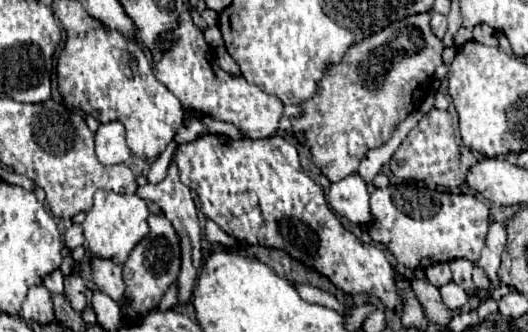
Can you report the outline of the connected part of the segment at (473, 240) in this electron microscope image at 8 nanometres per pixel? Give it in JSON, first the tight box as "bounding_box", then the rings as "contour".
{"bounding_box":[367,182,489,268],"contour":[[[415,182],[399,184],[399,192],[397,186],[389,184],[383,190],[375,188],[371,192],[371,210],[375,224],[371,224],[367,232],[373,240],[385,244],[397,262],[405,268],[429,268],[431,264],[451,262],[455,258],[477,262],[481,250],[485,248],[485,236],[489,230],[489,206],[477,200],[473,194],[437,192],[423,186],[421,198],[421,190]]]}

